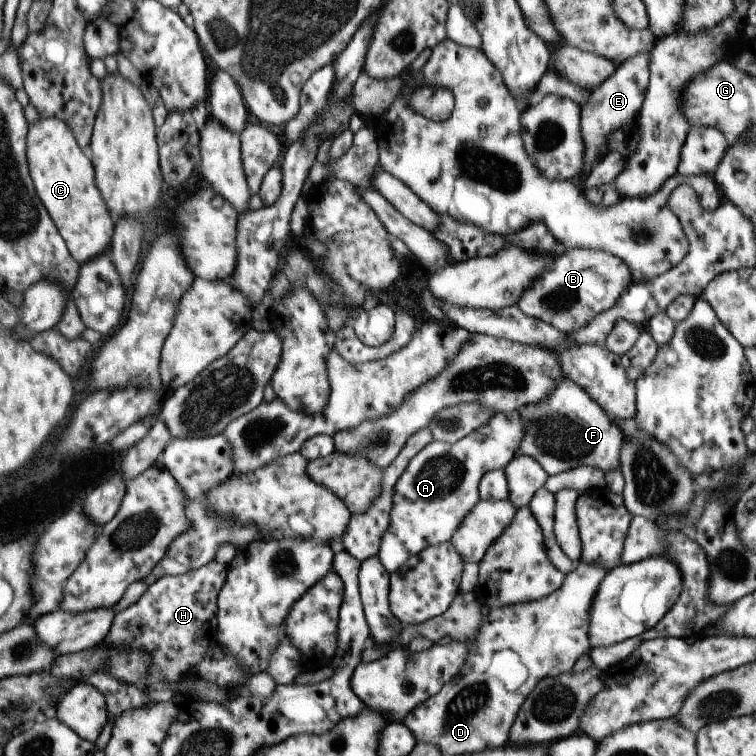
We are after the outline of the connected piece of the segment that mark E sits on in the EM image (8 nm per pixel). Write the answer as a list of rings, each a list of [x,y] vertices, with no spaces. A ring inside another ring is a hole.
[[[641,52],[633,58],[627,58],[615,67],[613,74],[599,86],[590,90],[589,100],[580,107],[580,133],[583,140],[582,172],[589,174],[607,152],[609,134],[621,130],[636,118],[648,85],[649,52]]]

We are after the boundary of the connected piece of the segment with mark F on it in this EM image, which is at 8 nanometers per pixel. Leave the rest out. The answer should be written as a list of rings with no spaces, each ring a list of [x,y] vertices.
[[[561,378],[541,402],[522,407],[519,414],[521,422],[525,422],[525,434],[517,454],[537,460],[548,476],[580,466],[591,466],[604,473],[620,470],[619,454],[625,434],[621,434],[597,402],[569,379]]]

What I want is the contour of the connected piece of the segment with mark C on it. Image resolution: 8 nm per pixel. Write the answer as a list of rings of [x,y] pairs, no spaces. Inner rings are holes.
[[[39,118],[28,125],[25,154],[35,194],[63,238],[71,258],[82,265],[108,250],[114,219],[95,186],[91,161],[77,146],[69,126],[59,118]]]

